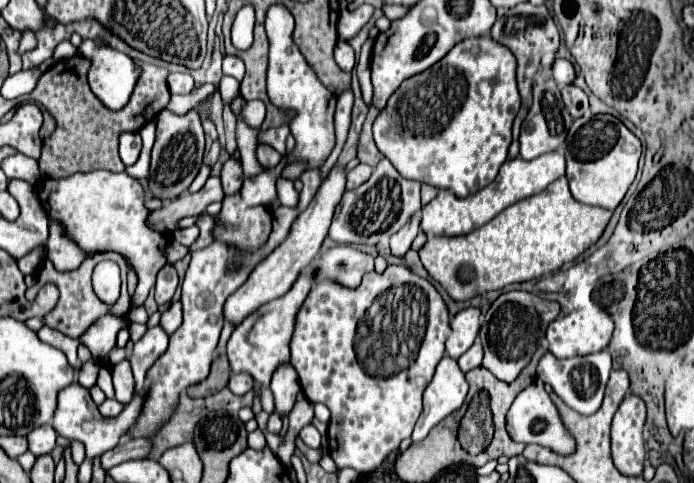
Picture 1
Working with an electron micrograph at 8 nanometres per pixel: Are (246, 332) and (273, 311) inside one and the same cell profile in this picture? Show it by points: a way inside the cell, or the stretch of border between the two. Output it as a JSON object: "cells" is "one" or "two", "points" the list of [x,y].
{"cells":"one","points":[[248,323]]}

